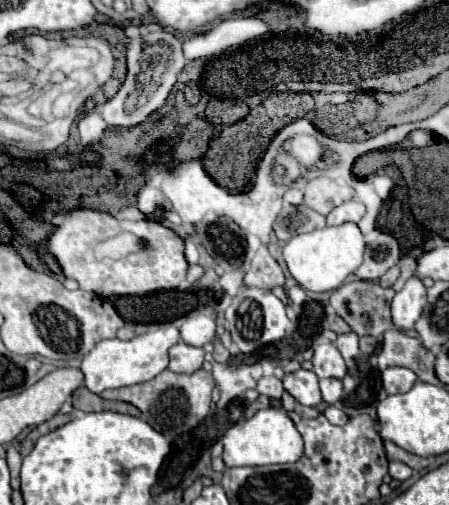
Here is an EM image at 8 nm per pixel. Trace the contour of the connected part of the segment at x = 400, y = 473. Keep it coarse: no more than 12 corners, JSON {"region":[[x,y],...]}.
{"region":[[401,461],[389,463],[389,475],[397,481],[409,479],[413,469]]}

